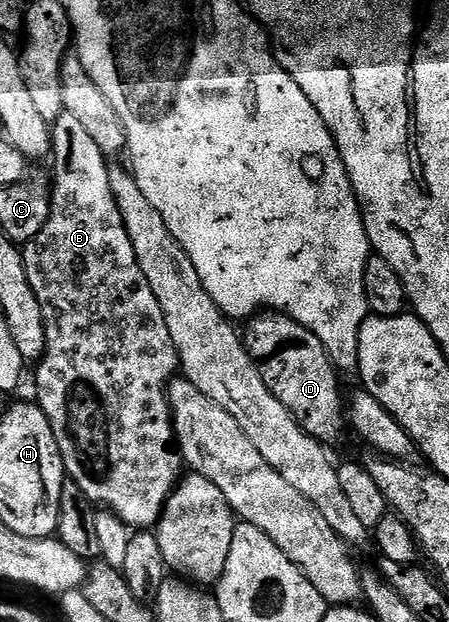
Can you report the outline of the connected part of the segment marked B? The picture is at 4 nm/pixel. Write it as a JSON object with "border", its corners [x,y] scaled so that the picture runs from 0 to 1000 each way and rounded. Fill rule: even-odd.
{"border":[[[136,182],[131,191],[116,195],[114,212],[118,318],[109,355],[51,397],[60,449],[78,481],[87,481],[87,494],[96,494],[96,526],[105,526],[105,558],[78,587],[78,645],[114,680],[151,772],[176,777],[185,796],[209,814],[232,815],[298,852],[323,854],[347,846],[367,804],[408,765],[376,658],[376,616],[399,600],[390,551],[381,551],[363,494],[354,494],[327,442],[318,442],[318,429],[301,416],[301,397],[292,397],[283,365],[274,365],[265,326],[247,314],[247,265],[234,246],[220,243],[169,185]]]}

